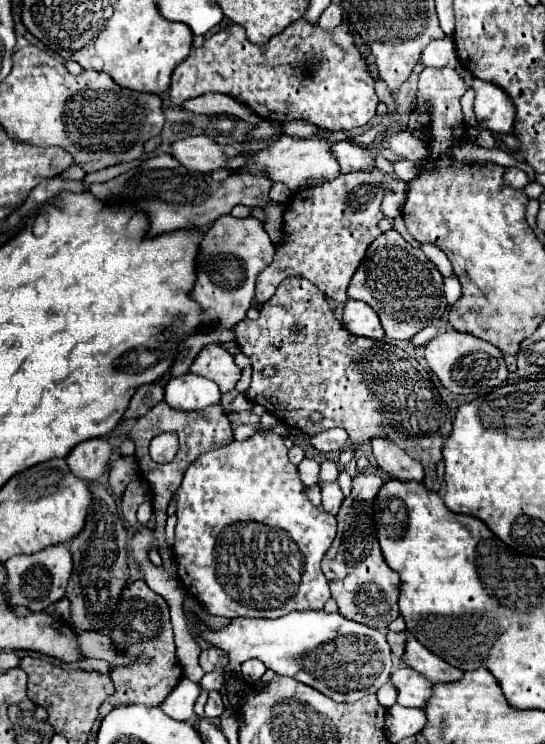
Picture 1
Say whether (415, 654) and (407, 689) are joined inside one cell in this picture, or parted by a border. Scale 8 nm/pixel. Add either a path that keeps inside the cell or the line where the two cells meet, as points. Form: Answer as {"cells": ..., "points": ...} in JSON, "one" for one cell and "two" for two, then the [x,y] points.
{"cells":"two","points":[[402,664],[412,667],[412,669],[421,673],[428,681],[434,684]]}

